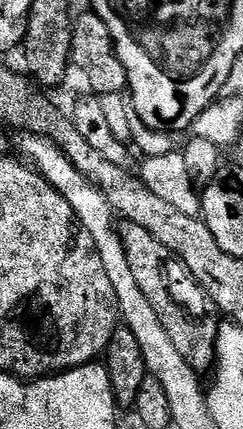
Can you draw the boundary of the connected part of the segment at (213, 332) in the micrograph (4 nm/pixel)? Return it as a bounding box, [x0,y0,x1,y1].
[118,220,217,376]

